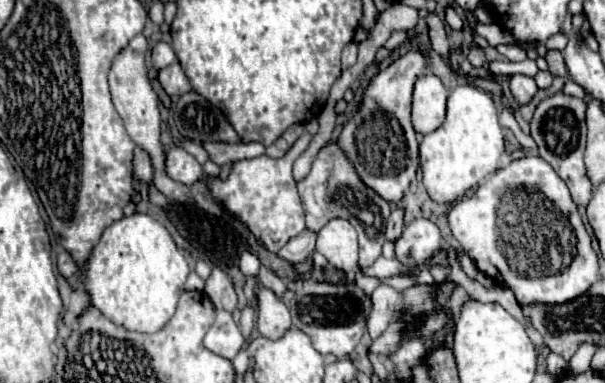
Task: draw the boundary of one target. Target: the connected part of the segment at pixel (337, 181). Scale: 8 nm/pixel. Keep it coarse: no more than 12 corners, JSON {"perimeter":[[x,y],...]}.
{"perimeter":[[338,144],[298,182],[306,230],[278,252],[310,258],[332,218],[356,228],[360,268],[382,256],[390,204],[362,184]]}

